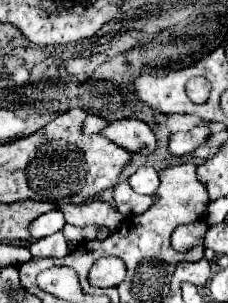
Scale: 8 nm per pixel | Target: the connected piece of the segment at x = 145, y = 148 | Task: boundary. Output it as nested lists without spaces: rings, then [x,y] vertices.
[[[116,120],[110,122],[100,134],[134,154],[150,156],[156,150],[156,136],[142,120]]]

